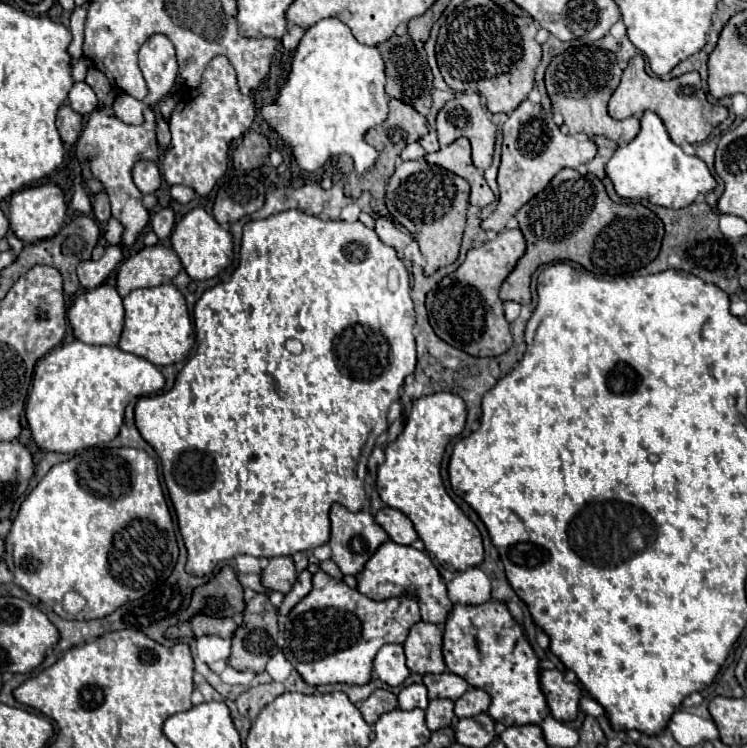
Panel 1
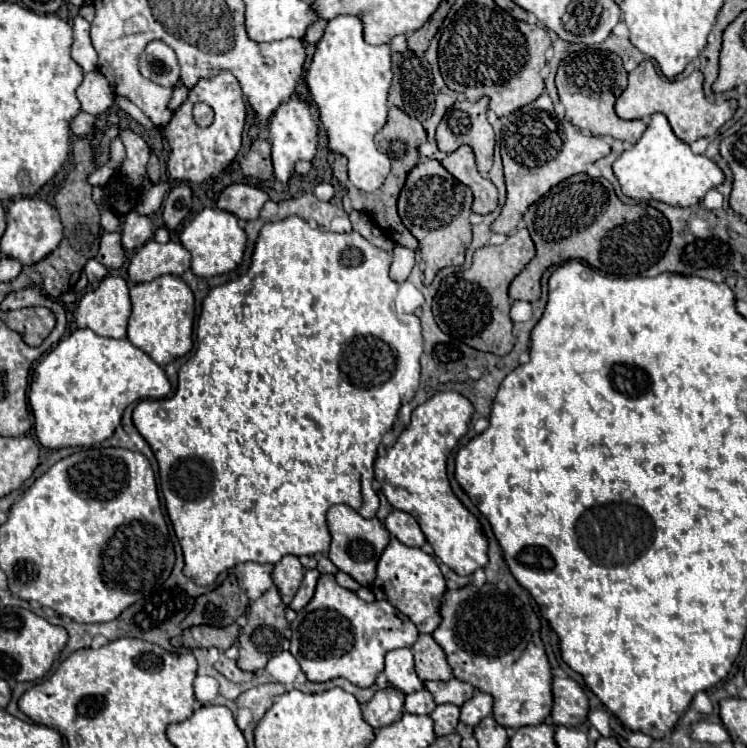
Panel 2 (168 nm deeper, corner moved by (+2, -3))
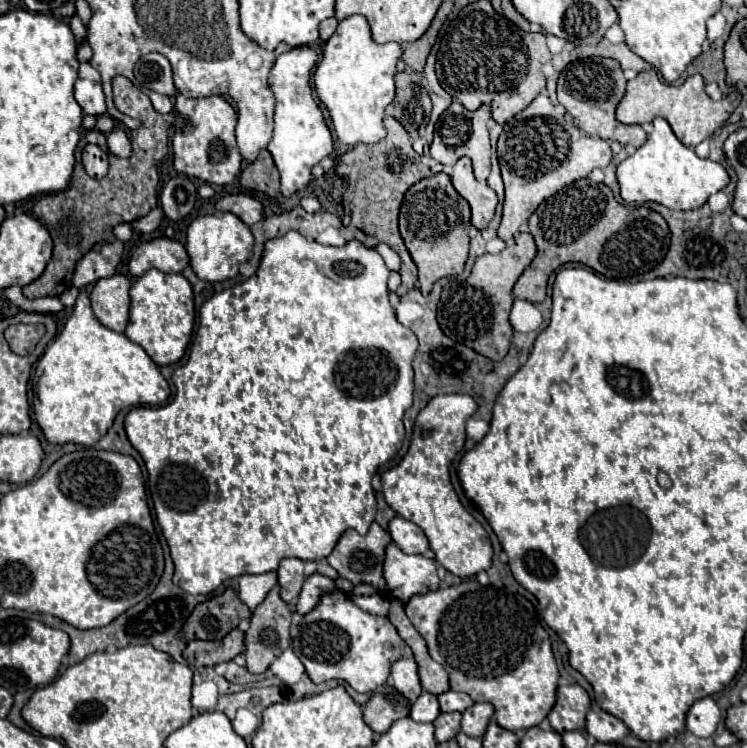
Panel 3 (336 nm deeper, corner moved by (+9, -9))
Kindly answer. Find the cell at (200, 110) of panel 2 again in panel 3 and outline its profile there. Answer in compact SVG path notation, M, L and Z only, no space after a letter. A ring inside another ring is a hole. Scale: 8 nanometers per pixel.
M116 76L112 80L113 100L116 108L122 113L142 120L142 126L130 134L134 154L132 158L118 158L110 154L110 168L108 174L100 180L90 178L80 162L80 152L86 144L98 144L100 148L106 148L106 136L100 130L88 130L82 134L78 146L76 146L76 166L72 180L66 190L48 194L40 198L34 204L34 216L48 228L50 236L54 238L54 254L48 262L42 276L38 276L34 282L22 288L24 296L34 300L42 296L60 296L64 290L72 286L72 274L76 262L94 248L98 242L112 242L114 234L112 228L122 222L132 222L142 216L146 216L154 206L158 206L158 168L156 164L168 154L168 136L172 130L186 128L186 118L178 112L170 114L158 114L154 106L150 104L150 98L138 90L128 78Z

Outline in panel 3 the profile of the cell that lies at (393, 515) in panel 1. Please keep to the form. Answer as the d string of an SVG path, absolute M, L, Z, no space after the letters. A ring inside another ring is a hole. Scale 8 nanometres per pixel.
M394 516L390 520L388 534L392 536L392 542L396 542L396 546L406 554L424 554L428 550L428 538L424 532L402 516Z

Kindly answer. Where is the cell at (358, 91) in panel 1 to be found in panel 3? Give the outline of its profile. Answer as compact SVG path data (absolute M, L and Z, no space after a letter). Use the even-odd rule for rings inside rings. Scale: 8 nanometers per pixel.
M354 14L344 18L332 38L324 44L322 60L316 66L314 72L314 88L320 98L320 102L326 106L336 138L342 144L376 144L386 136L386 128L382 124L384 120L384 108L394 100L394 74L396 74L396 60L402 56L400 44L376 44L370 36L370 26L364 16Z

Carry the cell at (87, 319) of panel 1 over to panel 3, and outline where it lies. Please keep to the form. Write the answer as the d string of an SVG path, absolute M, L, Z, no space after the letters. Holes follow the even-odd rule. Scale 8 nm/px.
M114 274L110 278L102 278L94 284L90 292L90 304L94 316L102 326L124 332L128 324L128 308L130 308L130 280L126 276Z

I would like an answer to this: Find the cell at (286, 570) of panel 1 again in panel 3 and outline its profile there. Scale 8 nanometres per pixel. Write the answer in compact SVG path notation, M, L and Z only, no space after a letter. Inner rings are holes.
M284 558L278 568L278 584L280 584L280 598L284 602L294 600L300 594L304 584L304 562L298 558Z

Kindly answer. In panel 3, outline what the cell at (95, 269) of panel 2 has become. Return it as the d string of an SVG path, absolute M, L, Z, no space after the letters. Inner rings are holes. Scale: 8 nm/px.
M80 290L72 316L68 318L64 330L48 344L44 356L38 360L34 370L36 396L32 400L36 422L42 428L50 444L96 444L112 426L116 414L130 406L160 406L170 396L170 386L160 374L158 366L150 356L124 334L104 328L92 314L88 292Z

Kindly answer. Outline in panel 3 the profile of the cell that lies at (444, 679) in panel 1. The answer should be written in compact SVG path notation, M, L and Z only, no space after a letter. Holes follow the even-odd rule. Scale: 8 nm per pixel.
M448 690L448 692L442 692L438 696L438 704L440 704L440 710L442 712L464 712L466 708L470 708L474 702L468 694L464 692L454 692L454 690Z

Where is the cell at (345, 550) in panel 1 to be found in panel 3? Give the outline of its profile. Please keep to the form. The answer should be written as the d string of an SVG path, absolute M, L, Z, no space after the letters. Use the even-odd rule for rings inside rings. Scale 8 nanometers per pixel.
M376 522L370 524L370 530L366 536L360 536L356 530L346 530L332 554L326 558L328 564L346 580L352 584L372 584L374 588L384 588L384 578L382 578L382 562L384 562L384 548L390 544L390 534L382 530Z

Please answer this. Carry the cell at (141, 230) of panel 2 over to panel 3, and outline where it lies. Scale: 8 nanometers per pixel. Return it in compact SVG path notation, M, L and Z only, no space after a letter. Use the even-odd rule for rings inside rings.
M154 208L154 210L150 210L146 216L138 218L138 222L132 222L130 226L132 226L134 232L150 234L150 232L154 232L154 230L158 228L160 220L162 220L162 210L160 210L160 208Z

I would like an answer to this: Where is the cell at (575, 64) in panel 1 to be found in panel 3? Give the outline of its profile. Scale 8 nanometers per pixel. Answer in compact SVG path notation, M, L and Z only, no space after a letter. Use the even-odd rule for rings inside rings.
M582 58L570 62L558 78L558 102L578 120L580 128L602 140L616 140L622 146L642 146L646 142L646 132L640 126L626 126L614 118L614 110L624 96L626 78L616 60L610 58Z

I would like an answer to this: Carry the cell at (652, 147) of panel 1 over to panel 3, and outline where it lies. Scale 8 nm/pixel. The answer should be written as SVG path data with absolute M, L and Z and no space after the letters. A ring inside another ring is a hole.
M654 118L652 126L654 130L648 134L648 140L616 168L620 196L624 202L658 202L670 210L694 210L730 182L728 172L720 164L698 158L692 148L684 146L664 118Z

